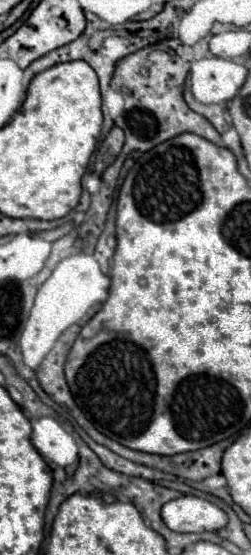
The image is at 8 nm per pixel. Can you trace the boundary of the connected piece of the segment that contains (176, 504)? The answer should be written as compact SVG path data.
M198 496L170 500L162 506L162 518L174 532L216 532L228 524L222 508Z

